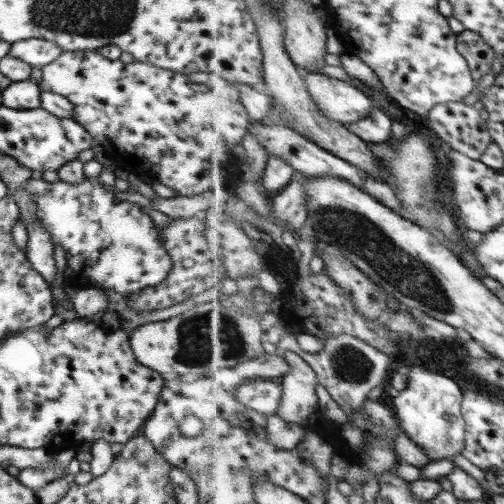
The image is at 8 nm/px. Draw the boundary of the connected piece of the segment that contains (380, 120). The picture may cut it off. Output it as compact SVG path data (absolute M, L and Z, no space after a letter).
M374 107L370 116L350 124L350 128L368 143L383 143L392 139L394 121L384 110Z

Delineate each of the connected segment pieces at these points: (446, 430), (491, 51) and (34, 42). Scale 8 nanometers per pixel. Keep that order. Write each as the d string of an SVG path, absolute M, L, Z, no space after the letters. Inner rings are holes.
M416 366L410 372L410 384L407 389L400 391L397 397L391 398L391 405L401 421L402 431L430 458L430 462L451 459L458 454L463 454L467 447L467 424L462 414L462 404L465 401L465 391L456 380L450 380L444 374L426 370Z
M470 29L459 34L459 49L471 64L477 82L492 70L498 56L496 49L479 32Z
M26 39L12 43L8 54L41 69L62 53L62 47L51 40Z

